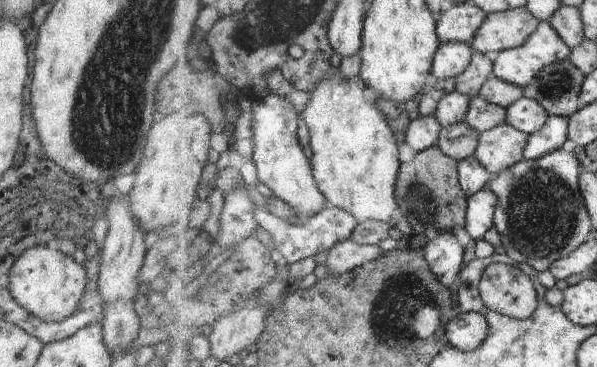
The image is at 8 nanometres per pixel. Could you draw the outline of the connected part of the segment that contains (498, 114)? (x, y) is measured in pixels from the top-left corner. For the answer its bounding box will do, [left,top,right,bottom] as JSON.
[466,96,509,133]

